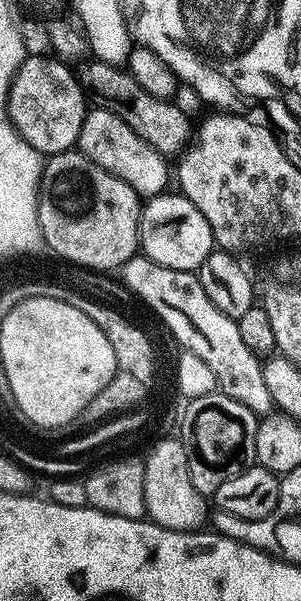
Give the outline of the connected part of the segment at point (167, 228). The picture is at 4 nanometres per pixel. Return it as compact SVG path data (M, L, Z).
M169 194L154 195L142 206L140 254L167 269L196 272L215 249L211 225L207 225L207 217L203 217L203 213L191 205L186 195Z

